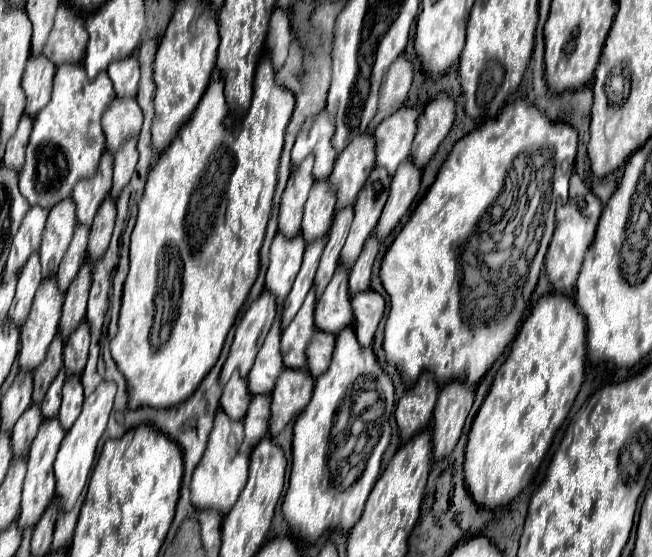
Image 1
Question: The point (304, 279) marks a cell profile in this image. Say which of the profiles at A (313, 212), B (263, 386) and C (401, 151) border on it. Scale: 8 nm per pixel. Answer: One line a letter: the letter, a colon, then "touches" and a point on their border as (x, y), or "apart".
A: touches (316, 239)
B: touches (280, 318)
C: apart

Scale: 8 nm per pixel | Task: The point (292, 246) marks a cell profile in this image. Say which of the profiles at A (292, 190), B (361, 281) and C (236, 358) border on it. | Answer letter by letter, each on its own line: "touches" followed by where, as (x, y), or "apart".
A: touches (285, 235)
B: apart
C: touches (272, 294)

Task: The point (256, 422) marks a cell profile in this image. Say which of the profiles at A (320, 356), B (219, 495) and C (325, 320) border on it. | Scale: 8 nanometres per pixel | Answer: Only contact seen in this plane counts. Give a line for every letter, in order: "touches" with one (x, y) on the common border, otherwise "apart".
A: apart
B: touches (242, 439)
C: apart

